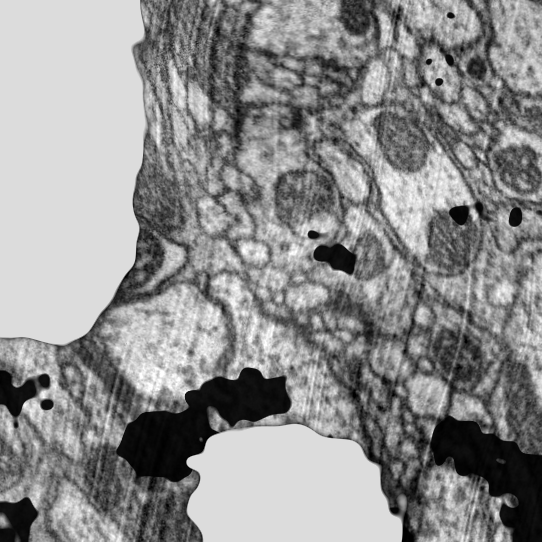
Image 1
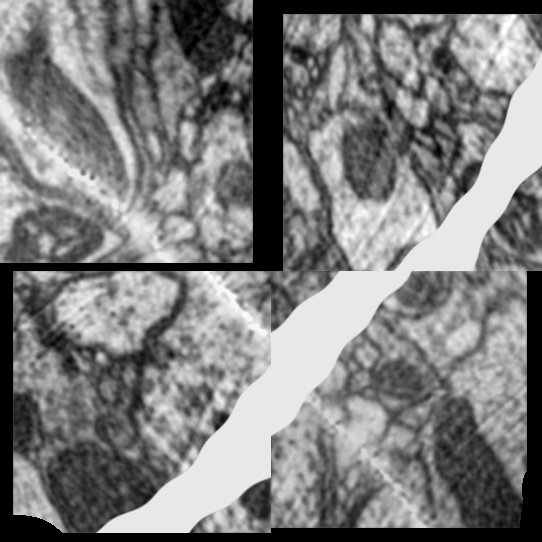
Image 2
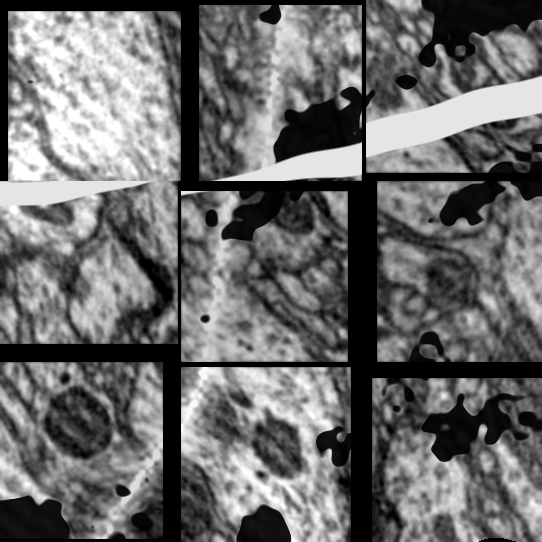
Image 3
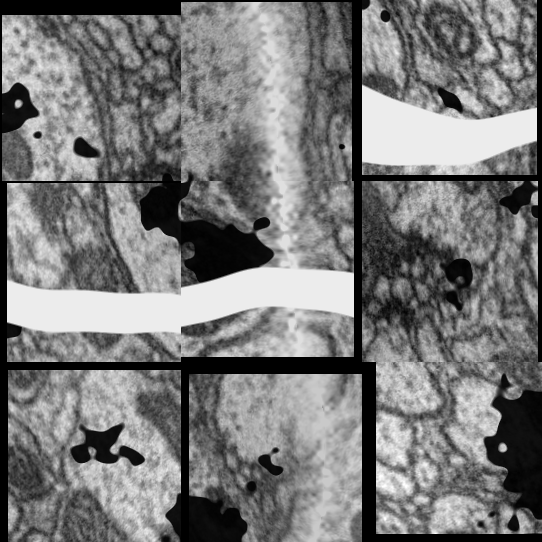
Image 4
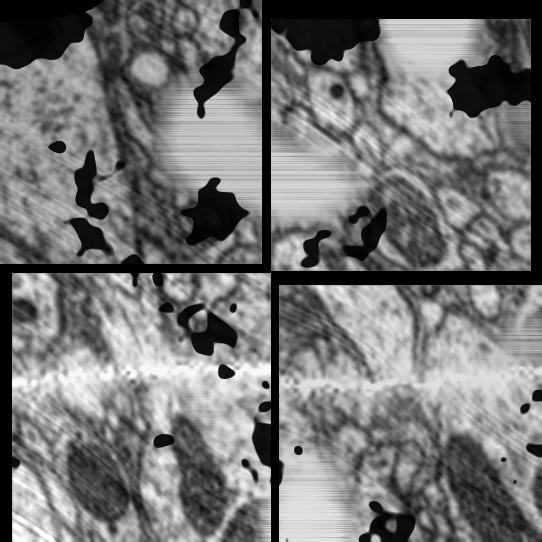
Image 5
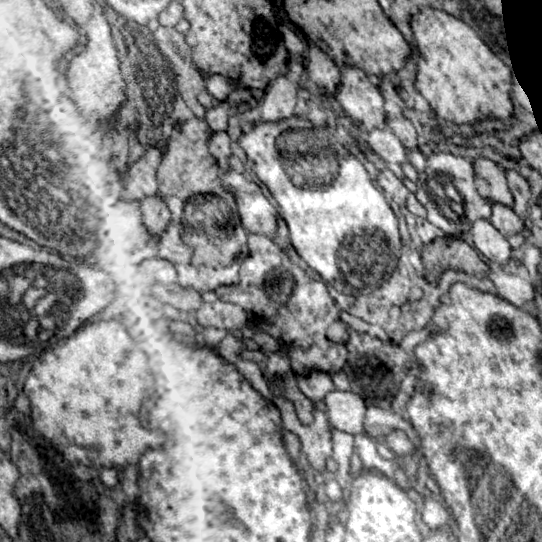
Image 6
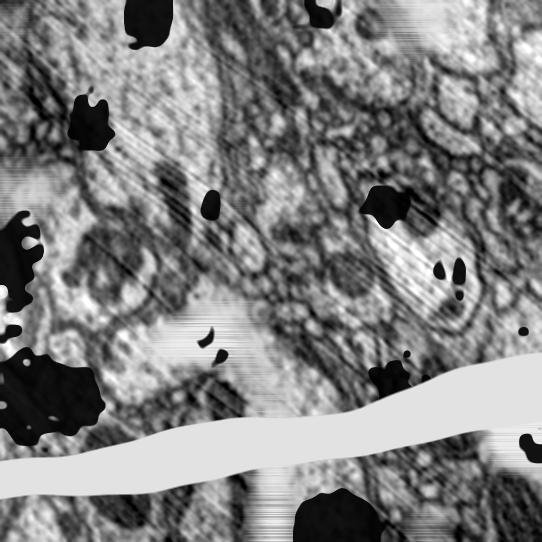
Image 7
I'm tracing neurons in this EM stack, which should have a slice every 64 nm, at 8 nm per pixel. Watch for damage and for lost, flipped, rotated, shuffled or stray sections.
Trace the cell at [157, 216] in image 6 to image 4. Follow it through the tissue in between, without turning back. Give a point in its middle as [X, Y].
[366, 325]

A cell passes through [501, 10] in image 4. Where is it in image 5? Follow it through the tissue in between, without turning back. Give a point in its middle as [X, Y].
[460, 209]

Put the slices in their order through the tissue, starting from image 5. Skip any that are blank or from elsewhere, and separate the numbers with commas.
5, 3, 7, 4, 2, 1, 6

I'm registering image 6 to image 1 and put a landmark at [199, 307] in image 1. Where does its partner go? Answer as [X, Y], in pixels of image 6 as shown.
[117, 348]

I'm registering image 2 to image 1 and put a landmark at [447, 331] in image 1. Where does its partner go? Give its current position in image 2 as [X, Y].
[395, 365]

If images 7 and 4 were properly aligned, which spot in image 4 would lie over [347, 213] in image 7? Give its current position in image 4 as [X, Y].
[86, 192]

